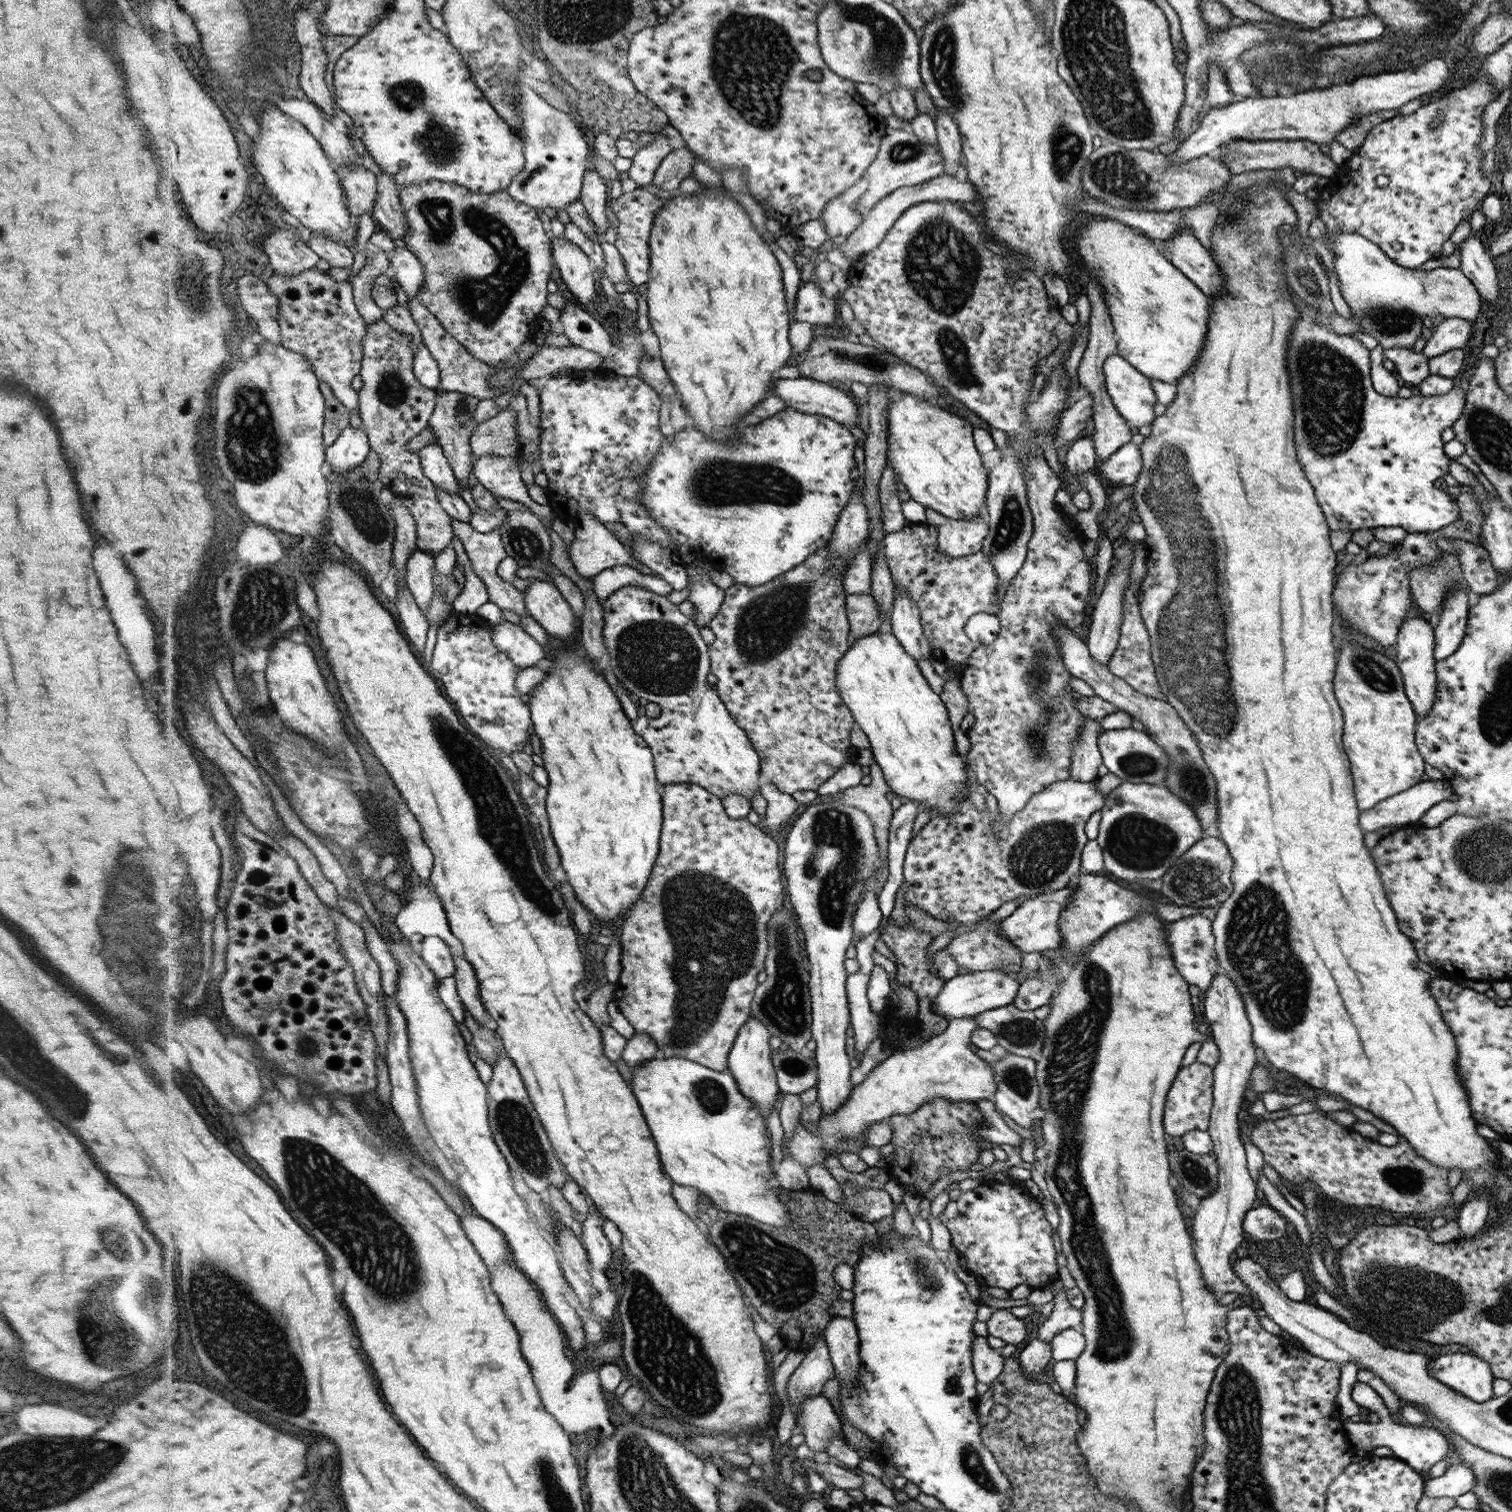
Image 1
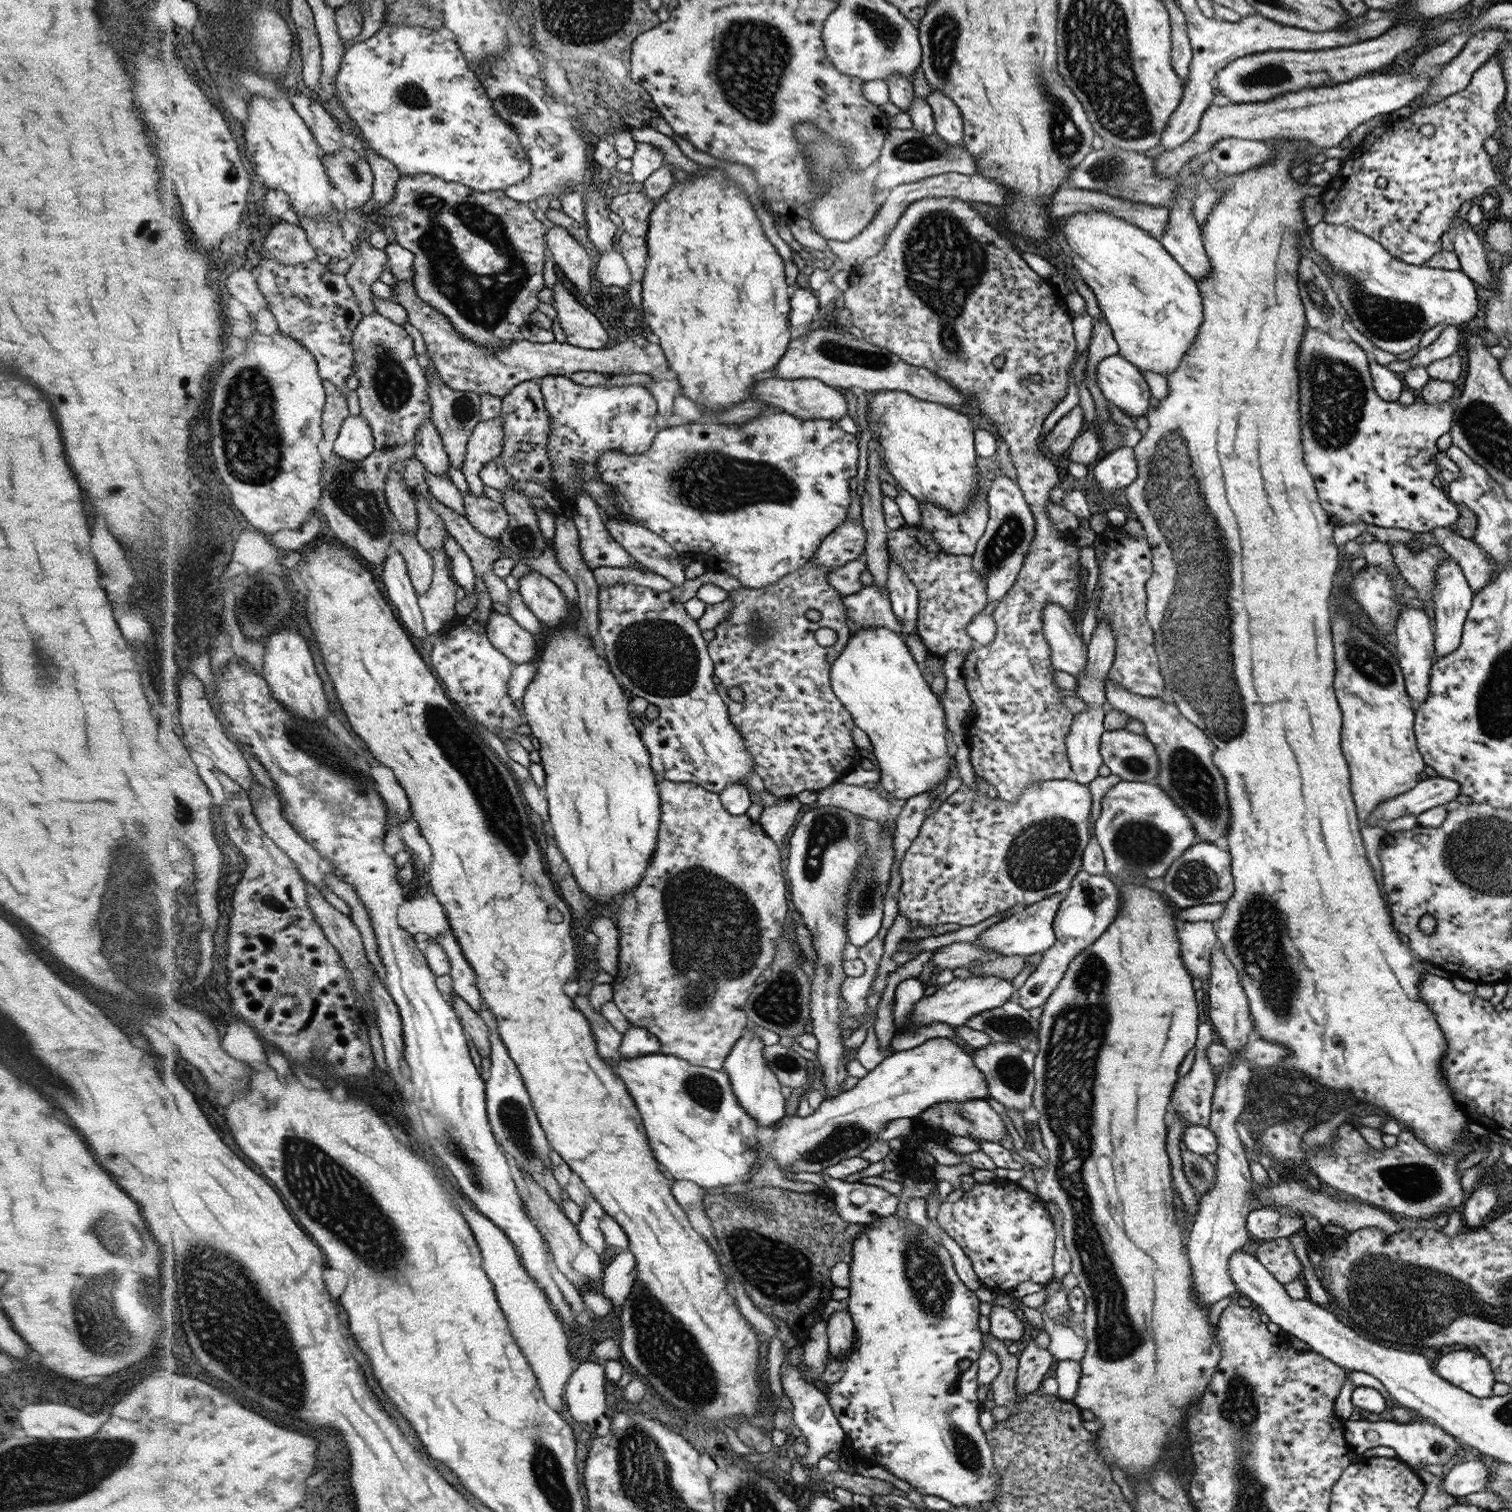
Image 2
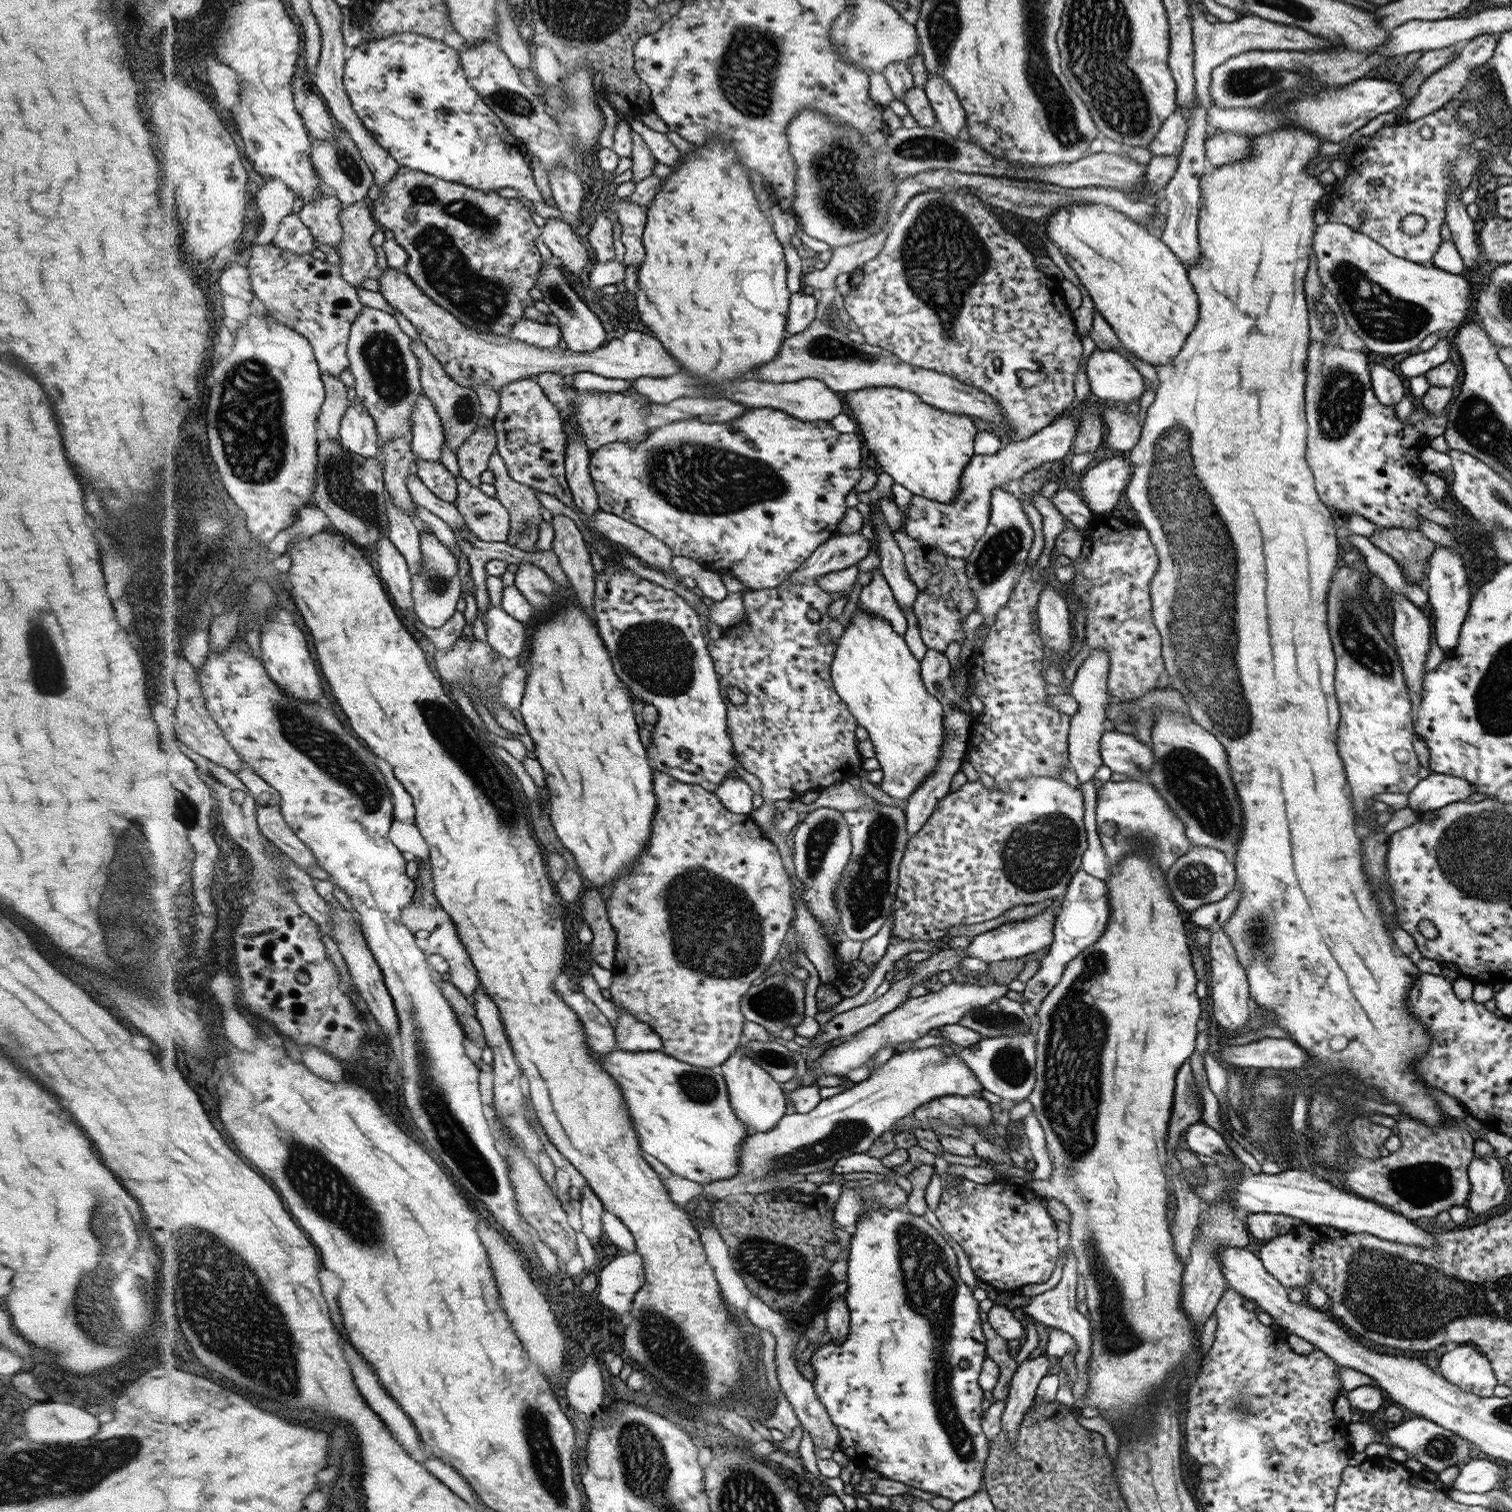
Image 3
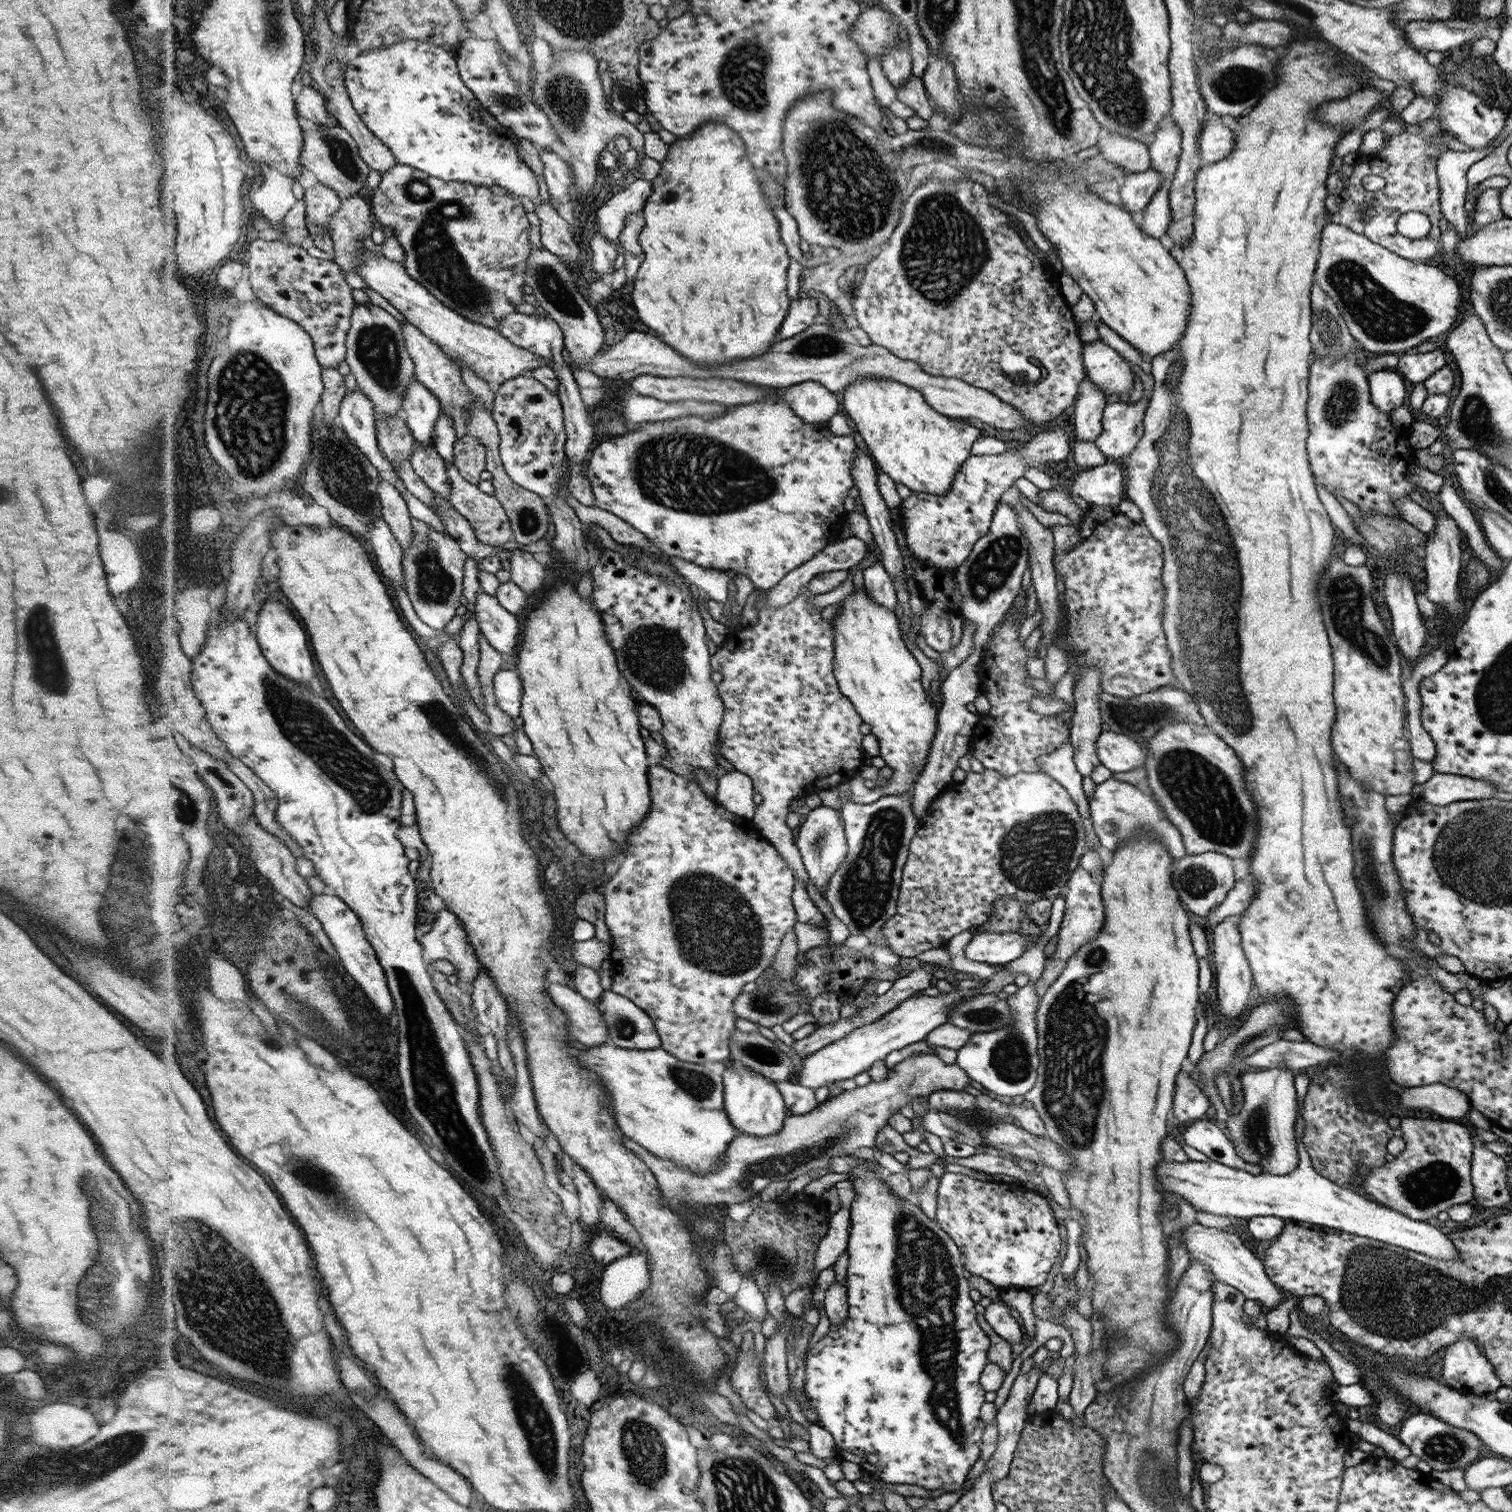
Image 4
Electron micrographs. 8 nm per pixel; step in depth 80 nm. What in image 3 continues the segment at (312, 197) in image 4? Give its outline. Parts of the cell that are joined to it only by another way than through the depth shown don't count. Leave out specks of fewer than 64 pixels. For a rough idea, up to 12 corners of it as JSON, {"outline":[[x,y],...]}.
{"outline":[[328,194],[300,212],[321,244],[339,253],[344,238],[339,198]]}

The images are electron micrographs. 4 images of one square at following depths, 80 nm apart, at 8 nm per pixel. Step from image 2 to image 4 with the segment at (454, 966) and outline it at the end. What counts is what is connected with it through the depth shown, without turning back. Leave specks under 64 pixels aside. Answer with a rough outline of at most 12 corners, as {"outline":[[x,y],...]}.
{"outline":[[446,907],[420,942],[429,962],[448,960],[473,982],[476,960],[464,925]]}

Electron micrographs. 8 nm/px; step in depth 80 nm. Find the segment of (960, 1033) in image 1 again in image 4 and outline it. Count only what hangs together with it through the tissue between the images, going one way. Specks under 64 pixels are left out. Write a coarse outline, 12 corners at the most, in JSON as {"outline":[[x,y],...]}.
{"outline":[[934,1052],[846,1090],[774,1137],[740,1135],[714,1174],[636,1152],[665,1201],[744,1203],[873,1148],[888,1118],[971,1077]]}

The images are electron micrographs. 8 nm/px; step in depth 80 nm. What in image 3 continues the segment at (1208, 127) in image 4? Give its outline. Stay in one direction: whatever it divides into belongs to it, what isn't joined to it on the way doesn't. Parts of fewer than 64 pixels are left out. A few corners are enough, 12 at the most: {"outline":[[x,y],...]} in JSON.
{"outline":[[1226,131],[1206,138],[1216,167],[1245,159],[1248,136]]}

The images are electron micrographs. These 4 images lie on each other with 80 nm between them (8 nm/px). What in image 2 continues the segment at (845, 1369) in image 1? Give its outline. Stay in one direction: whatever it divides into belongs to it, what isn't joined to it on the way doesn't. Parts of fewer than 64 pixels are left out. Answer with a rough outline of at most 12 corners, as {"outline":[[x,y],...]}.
{"outline":[[847,1310],[827,1320],[830,1355],[845,1359],[855,1342]]}

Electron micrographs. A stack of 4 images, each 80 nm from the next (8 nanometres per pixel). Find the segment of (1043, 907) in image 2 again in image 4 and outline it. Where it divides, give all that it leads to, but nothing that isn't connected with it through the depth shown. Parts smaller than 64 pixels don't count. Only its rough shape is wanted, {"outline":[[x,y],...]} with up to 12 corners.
{"outline":[[980,933],[966,944],[968,960],[1007,965],[1040,937]]}

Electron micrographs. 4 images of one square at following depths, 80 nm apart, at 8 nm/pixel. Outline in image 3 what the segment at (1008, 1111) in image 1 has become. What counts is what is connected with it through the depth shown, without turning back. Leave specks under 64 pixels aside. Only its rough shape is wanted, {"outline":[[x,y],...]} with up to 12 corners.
{"outline":[[1036,1034],[984,1037],[958,1055],[1017,1104],[1035,1088]]}

